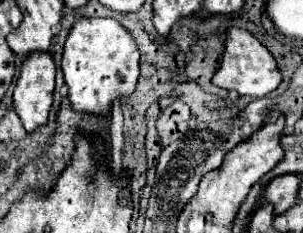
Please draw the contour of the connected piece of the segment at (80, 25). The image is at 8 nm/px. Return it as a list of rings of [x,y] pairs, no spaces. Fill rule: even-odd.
[[[86,17],[84,21],[76,21],[64,43],[62,71],[74,109],[106,115],[114,99],[124,99],[134,91],[140,75],[136,41],[114,17]]]

